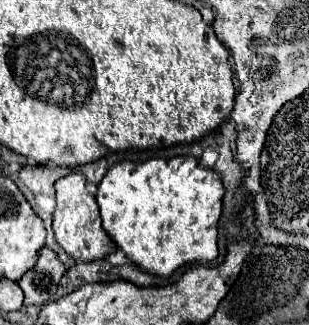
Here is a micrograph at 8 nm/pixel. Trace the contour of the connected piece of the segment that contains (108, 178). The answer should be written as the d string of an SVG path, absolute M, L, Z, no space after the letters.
M193 156L171 160L119 162L109 168L97 188L97 204L103 230L125 256L141 270L155 276L171 276L187 262L211 262L217 258L217 222L225 188L211 168L201 168Z

